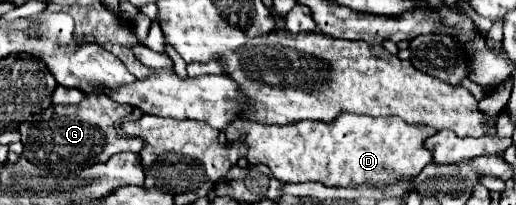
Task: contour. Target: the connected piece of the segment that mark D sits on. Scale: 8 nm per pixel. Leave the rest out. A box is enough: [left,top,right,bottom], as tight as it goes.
[226,112,434,186]

